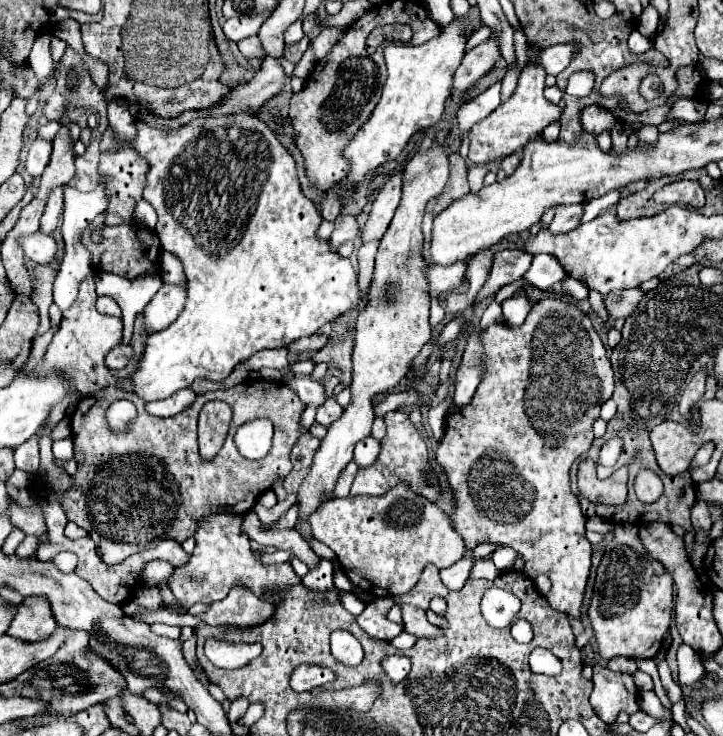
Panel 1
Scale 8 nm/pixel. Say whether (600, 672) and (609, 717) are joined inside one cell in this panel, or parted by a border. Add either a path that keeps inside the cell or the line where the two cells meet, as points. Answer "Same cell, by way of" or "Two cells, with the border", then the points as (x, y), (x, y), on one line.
Same cell, by way of (605, 695)

